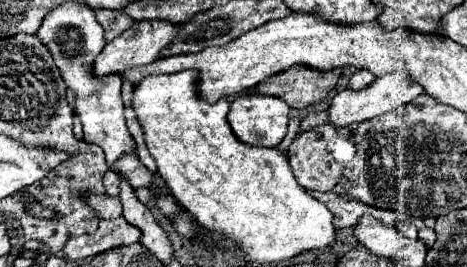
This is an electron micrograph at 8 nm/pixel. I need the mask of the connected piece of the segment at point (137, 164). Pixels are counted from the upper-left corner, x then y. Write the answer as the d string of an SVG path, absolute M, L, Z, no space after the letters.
M126 154L126 158L118 158L118 164L114 164L114 172L120 172L126 182L130 182L132 188L140 188L152 186L152 172L148 172L148 168L134 156L134 154Z

